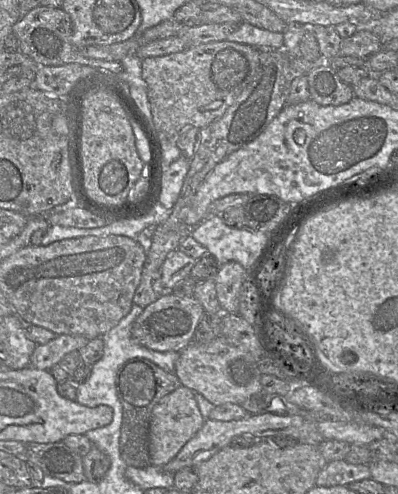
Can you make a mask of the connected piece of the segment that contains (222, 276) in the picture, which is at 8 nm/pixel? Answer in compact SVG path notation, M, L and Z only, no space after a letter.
M229 261L219 267L214 281L223 313L238 313L239 292L246 279L246 269L238 262Z

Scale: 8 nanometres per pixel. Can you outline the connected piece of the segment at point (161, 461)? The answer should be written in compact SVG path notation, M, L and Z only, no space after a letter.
M181 384L176 390L165 395L151 413L149 431L151 464L162 467L175 458L183 446L202 428L204 421L193 390Z

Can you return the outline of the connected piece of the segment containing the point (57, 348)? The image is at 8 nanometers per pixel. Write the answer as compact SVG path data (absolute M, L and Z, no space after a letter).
M58 335L53 340L43 345L37 345L31 355L29 367L39 370L50 370L59 364L69 352L78 351L89 340L79 335Z

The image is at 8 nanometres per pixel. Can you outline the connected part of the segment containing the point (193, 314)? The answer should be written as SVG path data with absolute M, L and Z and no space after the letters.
M164 292L156 301L144 307L134 320L131 328L132 341L155 351L181 351L192 342L203 314L203 306L193 295L178 297L172 292Z

